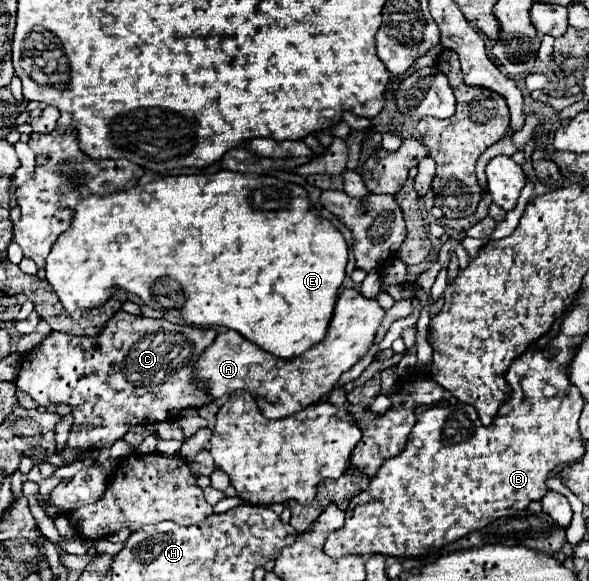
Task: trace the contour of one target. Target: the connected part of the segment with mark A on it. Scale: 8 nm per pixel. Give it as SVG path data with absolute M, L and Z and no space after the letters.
M343 289L337 299L327 337L313 349L295 359L281 361L279 357L273 357L259 345L241 337L237 331L225 331L219 333L215 341L203 351L199 361L195 361L195 381L205 383L207 393L215 399L235 391L251 393L259 411L267 419L289 417L327 395L339 377L369 351L383 317L385 309L377 307L375 299L365 299L355 289Z

